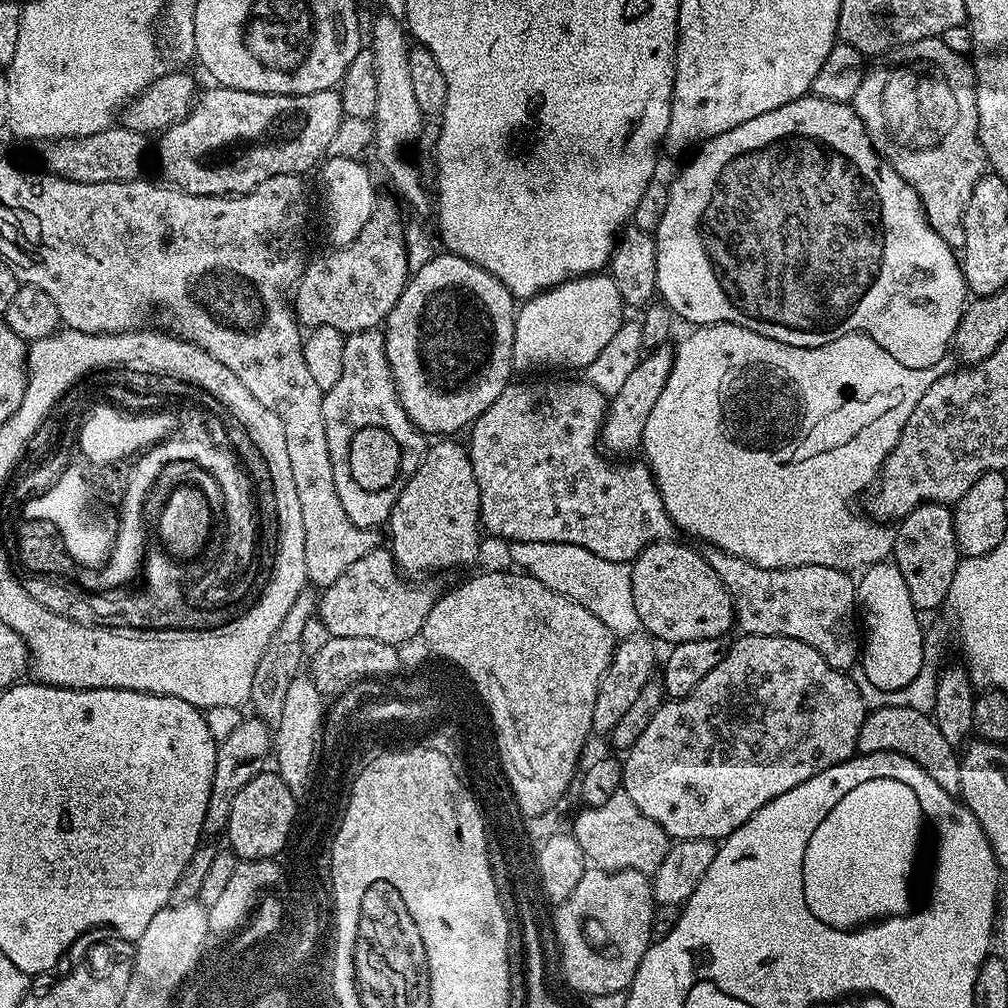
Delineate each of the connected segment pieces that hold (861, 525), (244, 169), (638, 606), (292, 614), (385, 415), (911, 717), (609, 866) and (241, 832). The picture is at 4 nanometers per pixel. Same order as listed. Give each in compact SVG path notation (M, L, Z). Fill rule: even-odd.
M706 324L693 327L691 331L680 345L675 345L676 357L672 363L670 378L666 378L666 386L662 386L658 402L654 402L650 418L646 418L642 441L642 452L648 455L646 463L656 478L662 502L673 525L679 531L681 528L682 531L705 540L705 545L721 548L763 568L797 568L817 564L841 570L860 570L869 564L887 561L892 554L895 531L887 523L877 522L859 511L852 512L852 499L856 495L859 497L879 476L884 459L898 442L910 414L914 414L914 406L918 406L922 394L926 394L926 390L934 386L934 382L942 374L941 369L902 366L898 358L886 354L886 350L882 350L882 346L874 342L874 338L864 335L863 332L851 332L842 338L834 338L834 342L803 348L766 338L746 326L737 324Z
M211 86L197 95L192 108L180 119L177 124L172 124L159 133L157 142L154 144L154 156L160 163L160 172L169 185L181 188L184 192L198 194L199 196L235 196L246 192L252 192L262 182L266 182L271 176L281 176L282 174L304 174L307 168L317 167L320 155L332 144L332 139L340 136L340 121L342 119L342 109L340 107L340 93L336 90L327 92L315 92L314 94L302 94L301 96L283 96L282 94L262 94L261 92L247 92L246 90L234 90L233 88L221 88Z
M675 539L657 540L654 544L647 544L631 561L634 610L638 610L641 629L657 641L665 640L668 646L698 642L702 638L727 637L736 619L731 594L726 590L722 578L718 578L718 574L699 551L676 543Z
M305 586L294 598L294 606L286 610L278 630L270 634L270 642L266 642L266 650L262 650L262 658L258 658L258 666L254 670L254 682L250 686L250 708L265 724L274 726L282 718L282 706L286 703L286 690L290 690L290 682L301 675L300 663L306 660L302 650L302 633L306 622L318 612L318 592L315 587Z
M380 328L354 332L347 337L346 351L342 354L342 375L339 376L338 383L330 386L330 390L324 393L322 422L326 426L326 446L330 450L330 466L334 470L334 490L338 490L338 502L342 502L342 510L346 510L350 522L363 528L376 530L387 525L388 516L394 510L404 484L392 484L386 492L380 492L380 496L376 492L360 490L350 478L350 462L346 456L348 440L350 436L356 436L360 428L370 428L372 424L374 424L374 430L396 432L396 434L384 434L384 438L378 440L378 442L386 442L386 444L380 444L386 448L386 452L380 452L380 450L370 452L372 486L368 488L382 490L384 486L390 484L392 474L402 474L404 480L409 480L414 470L418 470L420 459L424 457L426 451L426 436L414 426L414 422L406 414L398 398L396 383L386 358L384 334ZM382 454L384 454L384 464L380 460ZM376 456L378 456L378 470L376 470Z
M880 707L871 709L863 720L856 743L857 751L866 753L892 752L910 758L922 766L938 786L952 795L959 795L961 768L959 753L955 745L946 741L935 720L929 713L914 710L913 707Z
M623 790L614 794L602 806L581 807L581 812L572 820L570 831L573 838L582 846L585 861L591 867L601 868L603 872L618 870L638 870L645 874L654 874L662 866L670 847L670 837L654 818L646 818Z
M260 776L253 784L246 782L234 798L234 807L230 809L230 822L226 829L227 847L235 852L240 860L271 860L279 855L284 844L284 832L288 832L288 820L292 820L292 800L288 792L284 792L281 780L272 780L272 776Z

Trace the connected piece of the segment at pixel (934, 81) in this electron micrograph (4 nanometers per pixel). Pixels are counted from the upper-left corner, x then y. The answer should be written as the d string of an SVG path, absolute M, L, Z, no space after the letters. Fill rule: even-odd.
M942 38L914 42L899 56L893 64L865 71L850 103L866 126L871 147L918 194L930 227L952 249L960 250L970 193L986 171L978 130L976 74L973 65L949 50Z

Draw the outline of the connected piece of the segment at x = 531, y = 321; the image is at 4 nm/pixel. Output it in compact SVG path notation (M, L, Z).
M607 273L575 277L545 289L517 309L512 347L513 367L517 371L538 366L586 368L614 338L625 319L624 299Z

